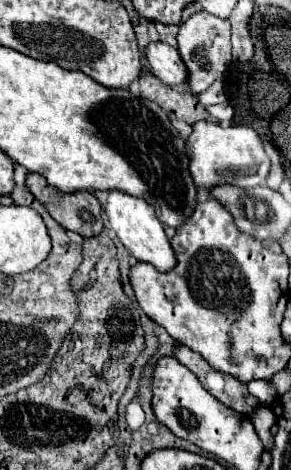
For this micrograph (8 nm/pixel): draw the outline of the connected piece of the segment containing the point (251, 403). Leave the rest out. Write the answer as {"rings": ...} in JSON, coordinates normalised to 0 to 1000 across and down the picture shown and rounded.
{"rings":[[[766,798],[766,806],[773,806],[766,828],[732,836],[759,857],[787,862],[794,870],[808,870],[814,879],[835,879],[835,883],[863,883],[883,866],[897,866],[897,853],[849,832],[842,815],[814,811],[808,802],[787,802],[787,798]]]}

